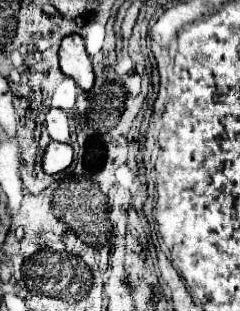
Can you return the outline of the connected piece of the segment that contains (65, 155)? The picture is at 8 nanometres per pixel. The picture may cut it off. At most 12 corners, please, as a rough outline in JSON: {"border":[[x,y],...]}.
{"border":[[51,141],[43,155],[47,175],[61,173],[71,165],[69,143]]}

